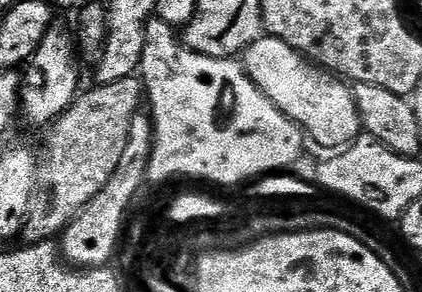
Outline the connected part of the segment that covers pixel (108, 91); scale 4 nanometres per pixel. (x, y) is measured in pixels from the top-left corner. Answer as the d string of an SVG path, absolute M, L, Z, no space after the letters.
M132 76L125 80L117 80L113 84L104 86L92 85L92 90L84 89L75 98L71 107L59 115L54 122L50 123L47 134L47 170L45 166L45 178L47 174L47 186L51 189L51 211L47 218L32 216L28 218L25 234L31 242L41 242L52 237L51 233L62 231L65 226L75 217L80 209L93 200L95 196L109 182L113 172L124 155L125 146L129 143L130 125L133 124L135 114L140 113L142 104L145 102L145 87L138 77Z

